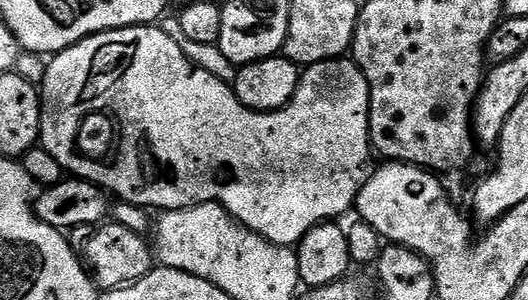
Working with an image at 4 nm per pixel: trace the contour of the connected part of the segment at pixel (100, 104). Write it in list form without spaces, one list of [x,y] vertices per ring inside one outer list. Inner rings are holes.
[[[148,24],[146,26],[126,26],[120,30],[106,30],[100,34],[91,34],[88,38],[82,38],[77,44],[70,46],[69,49],[54,55],[54,57],[47,62],[47,75],[45,76],[45,80],[41,87],[41,109],[43,111],[43,115],[39,121],[39,142],[41,143],[41,149],[45,152],[49,152],[49,156],[53,156],[53,160],[57,160],[57,164],[61,164],[68,175],[74,176],[84,182],[92,182],[93,185],[99,187],[100,190],[106,192],[108,195],[114,196],[114,194],[116,194],[117,197],[115,198],[118,199],[120,203],[127,202],[129,205],[150,208],[155,212],[180,210],[181,208],[189,208],[190,206],[200,206],[206,202],[215,202],[219,206],[224,206],[231,214],[231,217],[234,218],[236,222],[242,224],[247,230],[251,230],[255,234],[261,235],[265,240],[269,240],[278,246],[298,247],[300,240],[302,240],[313,228],[317,228],[323,222],[335,222],[336,220],[339,220],[339,217],[341,217],[342,214],[348,213],[350,215],[355,205],[355,201],[357,200],[357,196],[361,192],[361,188],[367,182],[369,173],[367,161],[369,161],[370,158],[373,158],[373,147],[371,145],[371,93],[369,92],[369,84],[365,80],[365,76],[361,72],[359,65],[350,57],[344,56],[341,58],[334,58],[328,62],[313,64],[312,66],[306,67],[306,69],[300,73],[297,92],[289,102],[286,102],[283,105],[282,110],[250,110],[248,106],[241,104],[241,100],[235,95],[234,89],[232,89],[228,83],[217,80],[217,76],[213,76],[209,72],[205,72],[200,66],[192,64],[185,56],[185,52],[181,52],[181,48],[175,41],[173,41],[163,29],[155,24]]]

